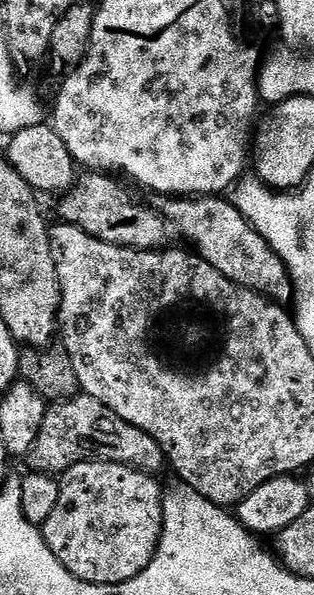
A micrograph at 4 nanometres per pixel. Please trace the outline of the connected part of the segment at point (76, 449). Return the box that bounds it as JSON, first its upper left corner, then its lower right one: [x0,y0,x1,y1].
[25,395,165,475]

